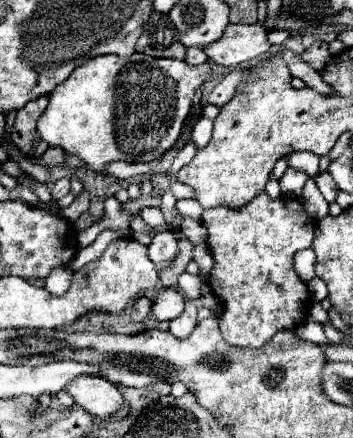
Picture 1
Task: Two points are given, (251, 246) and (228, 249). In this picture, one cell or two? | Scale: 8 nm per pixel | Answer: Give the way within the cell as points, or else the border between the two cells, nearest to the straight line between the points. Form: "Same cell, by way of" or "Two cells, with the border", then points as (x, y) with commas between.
Same cell, by way of (235, 259)

